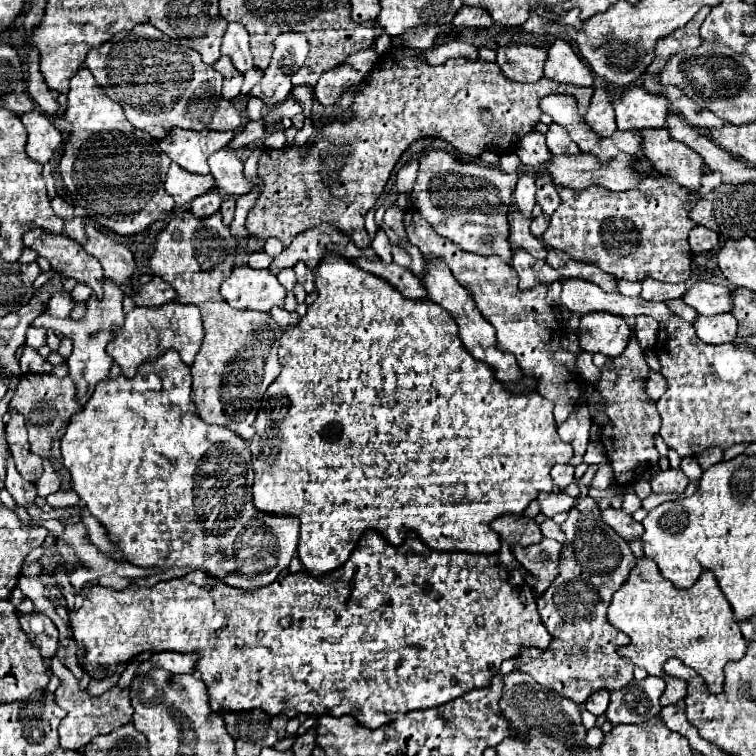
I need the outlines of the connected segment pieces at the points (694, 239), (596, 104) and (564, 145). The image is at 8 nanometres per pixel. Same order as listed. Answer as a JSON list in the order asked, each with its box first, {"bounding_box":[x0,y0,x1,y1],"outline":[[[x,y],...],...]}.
[{"bounding_box":[688,225,718,253],"outline":[[[696,225],[690,235],[688,235],[688,241],[690,241],[690,247],[694,253],[700,253],[700,251],[712,251],[716,245],[718,245],[718,235],[702,225]]]},{"bounding_box":[584,89,616,137],"outline":[[[594,89],[594,97],[590,101],[588,113],[584,115],[584,121],[600,137],[610,137],[616,131],[614,107],[608,101],[608,95],[606,95],[604,89]]]},{"bounding_box":[546,123,578,155],"outline":[[[556,123],[550,125],[550,129],[546,133],[546,143],[548,143],[552,155],[576,155],[578,153],[578,147],[570,141],[568,133]]]}]

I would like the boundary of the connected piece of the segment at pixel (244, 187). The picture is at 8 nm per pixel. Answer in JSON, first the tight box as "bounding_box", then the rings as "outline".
{"bounding_box":[208,147,252,195],"outline":[[[226,147],[222,151],[216,151],[208,159],[210,173],[216,181],[216,187],[222,189],[224,193],[234,193],[234,195],[246,195],[252,191],[252,183],[244,177],[244,165],[236,157],[236,153],[228,151]]]}

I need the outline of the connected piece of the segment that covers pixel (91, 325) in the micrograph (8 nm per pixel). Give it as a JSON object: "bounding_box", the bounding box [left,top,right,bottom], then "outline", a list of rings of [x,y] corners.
{"bounding_box":[32,281,124,405],"outline":[[[106,281],[106,291],[104,291],[104,299],[100,301],[96,295],[92,295],[86,301],[86,315],[82,319],[74,320],[72,318],[50,317],[50,315],[40,315],[32,321],[32,327],[50,327],[56,331],[62,331],[66,337],[72,339],[74,343],[74,353],[68,359],[68,367],[70,367],[70,377],[76,385],[76,401],[80,405],[86,405],[96,383],[106,381],[110,375],[110,367],[112,367],[112,357],[106,353],[106,345],[114,339],[114,329],[112,327],[120,327],[124,323],[124,313],[122,313],[122,289],[116,283]]]}

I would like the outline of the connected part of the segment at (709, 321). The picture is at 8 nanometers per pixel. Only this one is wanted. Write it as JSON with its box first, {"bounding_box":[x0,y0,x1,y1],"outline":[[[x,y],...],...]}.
{"bounding_box":[694,315,738,345],"outline":[[[712,315],[712,317],[698,317],[694,321],[696,335],[708,345],[722,345],[732,343],[738,335],[736,317],[730,315]]]}

